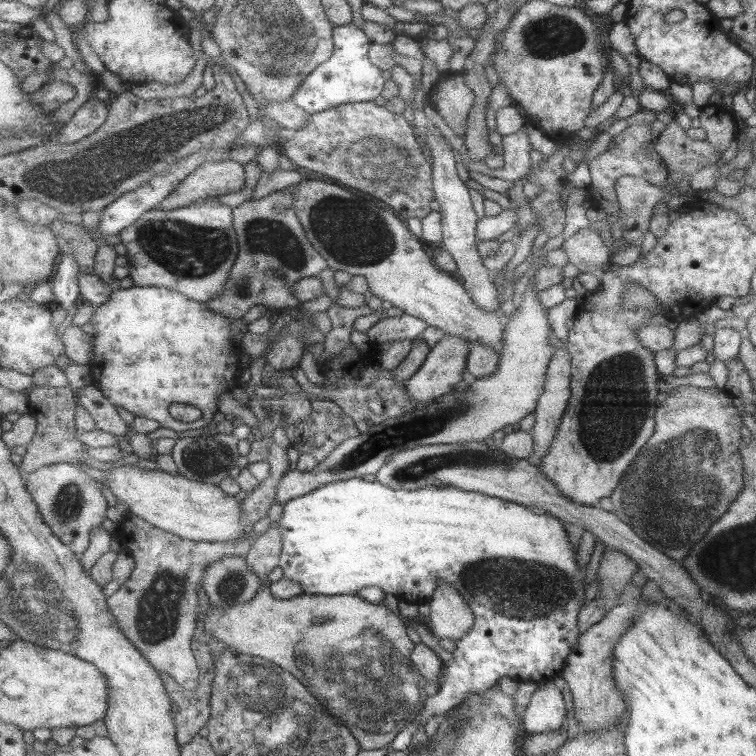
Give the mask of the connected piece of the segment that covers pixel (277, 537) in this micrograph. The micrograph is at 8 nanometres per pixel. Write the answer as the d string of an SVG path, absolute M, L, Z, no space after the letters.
M278 521L277 527L259 537L247 556L249 567L260 575L263 586L271 586L273 583L270 576L280 566L284 550L283 540L283 530Z

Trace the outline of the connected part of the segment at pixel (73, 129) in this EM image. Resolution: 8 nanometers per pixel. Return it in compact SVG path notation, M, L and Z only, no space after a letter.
M94 96L80 108L68 124L65 124L62 132L58 133L58 141L72 144L92 136L92 133L108 122L110 113L111 105Z

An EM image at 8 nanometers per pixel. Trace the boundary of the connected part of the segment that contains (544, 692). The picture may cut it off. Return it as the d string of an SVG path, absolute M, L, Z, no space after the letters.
M545 682L544 688L537 689L531 696L524 723L528 734L559 730L565 726L566 703L562 693L552 682Z

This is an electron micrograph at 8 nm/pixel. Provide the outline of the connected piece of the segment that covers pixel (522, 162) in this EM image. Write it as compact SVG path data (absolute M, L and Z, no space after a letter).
M523 126L519 131L506 135L501 151L504 152L506 164L502 170L496 170L494 176L517 184L525 179L531 171L531 150L528 130Z

